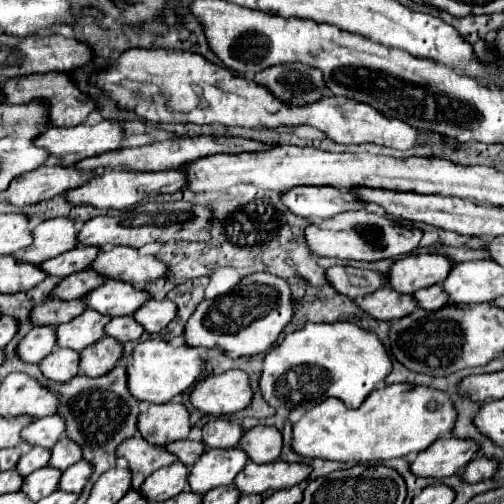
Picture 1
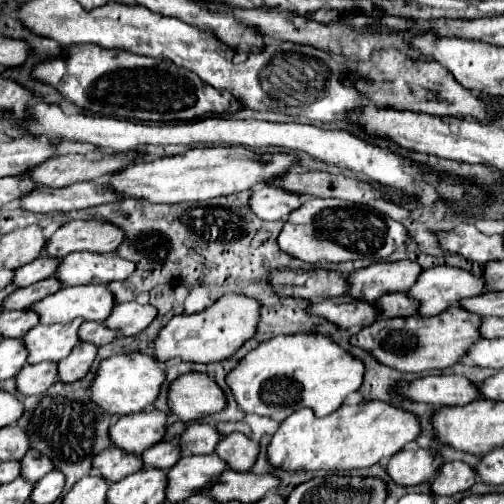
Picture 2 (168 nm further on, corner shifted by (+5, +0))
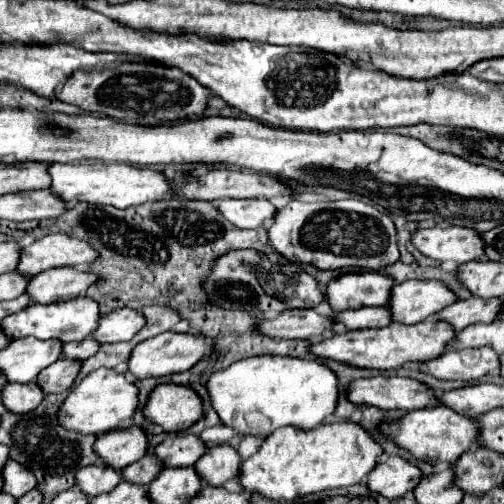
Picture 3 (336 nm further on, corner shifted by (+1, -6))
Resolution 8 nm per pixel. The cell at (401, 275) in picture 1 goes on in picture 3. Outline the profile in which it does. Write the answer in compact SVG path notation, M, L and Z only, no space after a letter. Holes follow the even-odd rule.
M378 272L342 274L326 286L326 302L334 312L356 310L364 306L384 306L394 282Z

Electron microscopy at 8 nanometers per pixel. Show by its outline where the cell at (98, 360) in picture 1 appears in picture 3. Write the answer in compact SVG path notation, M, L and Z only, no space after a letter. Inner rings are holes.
M62 358L54 364L50 364L48 368L44 368L36 382L38 386L42 388L44 394L60 394L68 388L72 388L74 384L74 378L78 376L80 372L80 362L78 360L68 360L68 358Z

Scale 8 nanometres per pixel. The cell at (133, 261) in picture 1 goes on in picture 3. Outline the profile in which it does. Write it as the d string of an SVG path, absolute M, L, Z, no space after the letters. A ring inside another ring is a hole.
M52 268L50 272L40 272L32 276L26 286L26 294L38 304L62 302L76 298L96 284L96 276L86 270L76 268Z

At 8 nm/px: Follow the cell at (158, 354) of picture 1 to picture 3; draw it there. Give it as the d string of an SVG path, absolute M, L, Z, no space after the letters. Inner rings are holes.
M98 368L90 372L78 386L70 390L58 412L58 424L72 432L100 436L122 426L122 420L130 420L138 408L138 388L134 386L134 376L120 374L108 368Z

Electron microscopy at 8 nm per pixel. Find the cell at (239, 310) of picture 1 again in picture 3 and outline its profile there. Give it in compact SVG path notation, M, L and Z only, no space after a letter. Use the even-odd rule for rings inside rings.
M164 332L164 334L150 338L150 340L136 344L136 348L130 352L128 370L138 380L160 378L160 376L168 376L168 374L176 374L176 372L184 372L184 370L192 368L198 360L202 360L204 356L210 356L210 352L214 352L214 340L210 340L210 338Z

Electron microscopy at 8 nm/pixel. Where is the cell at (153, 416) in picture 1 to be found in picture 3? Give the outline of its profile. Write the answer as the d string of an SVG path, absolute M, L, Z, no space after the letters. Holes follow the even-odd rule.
M130 426L126 430L106 432L96 438L94 452L114 470L122 470L124 466L140 460L146 450L146 434L138 426Z

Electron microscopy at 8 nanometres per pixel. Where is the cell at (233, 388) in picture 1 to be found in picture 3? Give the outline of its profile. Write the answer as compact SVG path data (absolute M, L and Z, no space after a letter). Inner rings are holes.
M158 384L150 394L142 408L144 418L152 424L162 426L164 432L182 432L190 428L200 416L202 416L202 400L190 386L178 386L178 384Z

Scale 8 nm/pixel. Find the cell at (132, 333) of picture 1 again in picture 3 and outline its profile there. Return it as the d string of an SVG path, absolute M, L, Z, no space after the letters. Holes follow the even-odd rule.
M88 336L86 340L82 340L78 344L64 344L62 356L70 358L70 360L86 360L86 358L94 356L98 352L98 348L100 348L100 344L92 336Z

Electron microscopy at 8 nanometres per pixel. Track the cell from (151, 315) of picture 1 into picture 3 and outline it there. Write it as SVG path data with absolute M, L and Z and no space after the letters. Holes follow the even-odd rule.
M132 308L112 310L110 314L102 314L98 320L98 328L94 330L94 340L100 344L106 342L122 342L130 340L134 332L144 326L144 316Z

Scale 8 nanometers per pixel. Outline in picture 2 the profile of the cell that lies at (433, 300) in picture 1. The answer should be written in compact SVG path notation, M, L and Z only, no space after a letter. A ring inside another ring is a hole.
M384 294L378 300L378 308L380 308L380 318L394 318L394 316L412 316L418 312L418 304L414 302L414 298L406 296L406 294Z

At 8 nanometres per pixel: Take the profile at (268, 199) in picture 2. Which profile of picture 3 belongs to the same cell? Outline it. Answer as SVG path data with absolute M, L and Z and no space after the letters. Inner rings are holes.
M246 198L246 200L220 200L218 212L226 216L226 220L238 228L258 228L268 224L276 208L266 198Z

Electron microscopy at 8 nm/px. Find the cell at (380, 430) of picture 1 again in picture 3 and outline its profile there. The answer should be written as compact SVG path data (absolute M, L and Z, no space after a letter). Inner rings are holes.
M338 420L336 424L318 426L306 432L280 428L266 436L258 452L240 464L236 480L246 492L260 494L272 502L296 500L322 490L360 484L376 466L380 454L382 448L372 434L354 422Z

